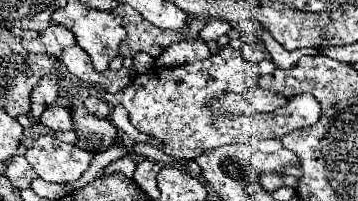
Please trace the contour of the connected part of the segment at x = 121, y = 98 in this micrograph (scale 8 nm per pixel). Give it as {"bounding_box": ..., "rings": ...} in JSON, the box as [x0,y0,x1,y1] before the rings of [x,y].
{"bounding_box":[105,47,321,159],"rings":[[[223,47],[217,55],[205,61],[189,63],[173,69],[155,67],[145,75],[137,75],[123,91],[105,93],[109,105],[123,105],[129,111],[129,121],[141,133],[161,141],[165,155],[177,159],[195,159],[207,149],[215,149],[231,143],[253,143],[255,139],[281,139],[283,135],[309,127],[317,123],[321,115],[319,101],[311,95],[301,93],[289,99],[287,107],[275,113],[255,113],[255,115],[213,115],[205,105],[225,91],[243,93],[257,85],[259,67],[245,61],[241,51],[233,47]]]}

